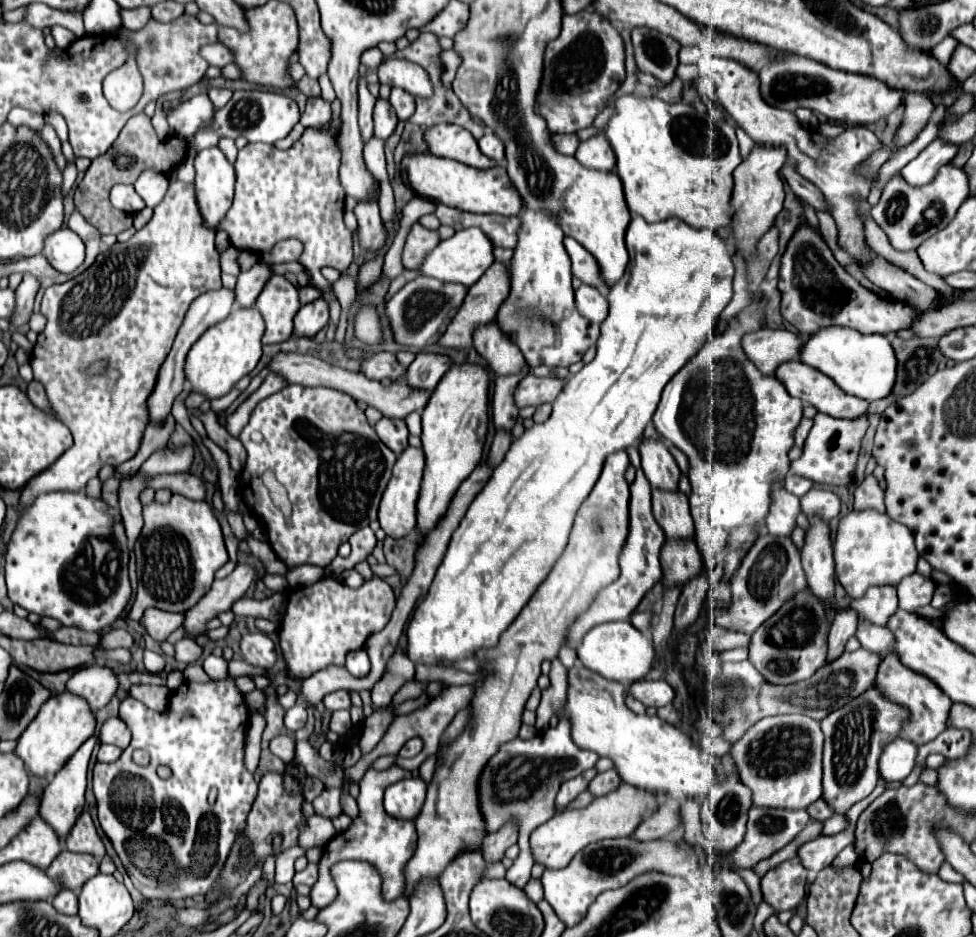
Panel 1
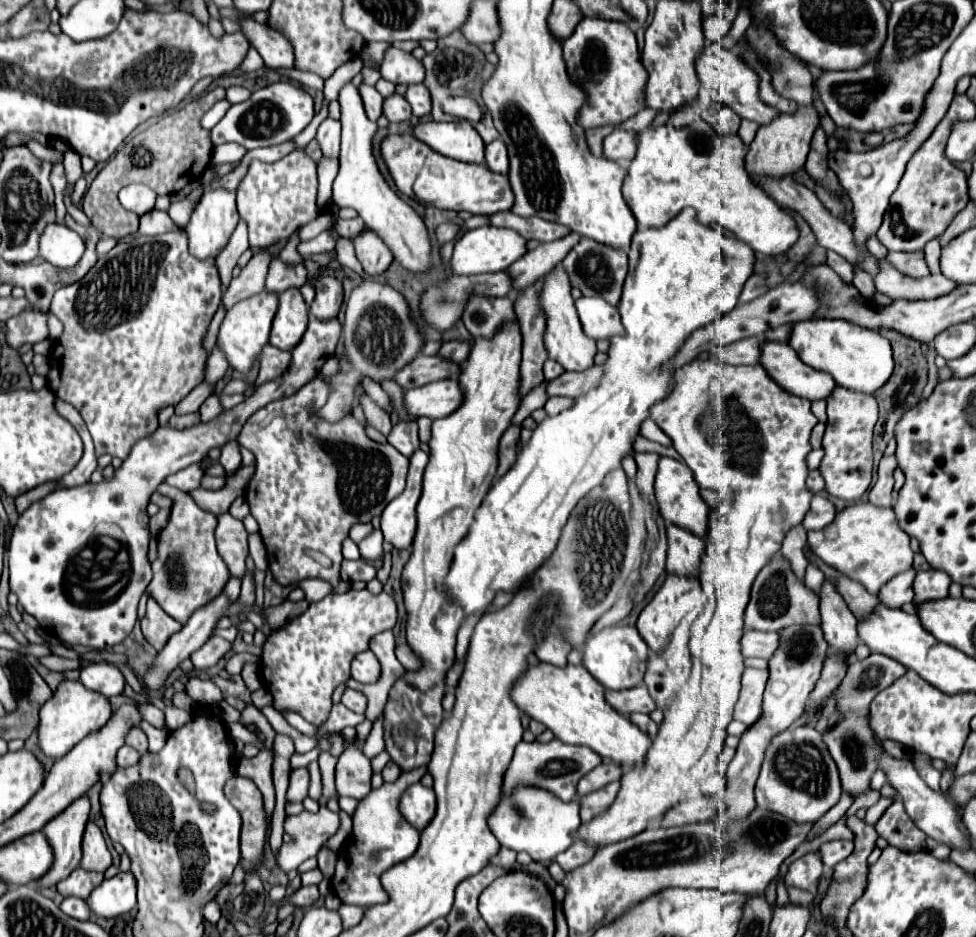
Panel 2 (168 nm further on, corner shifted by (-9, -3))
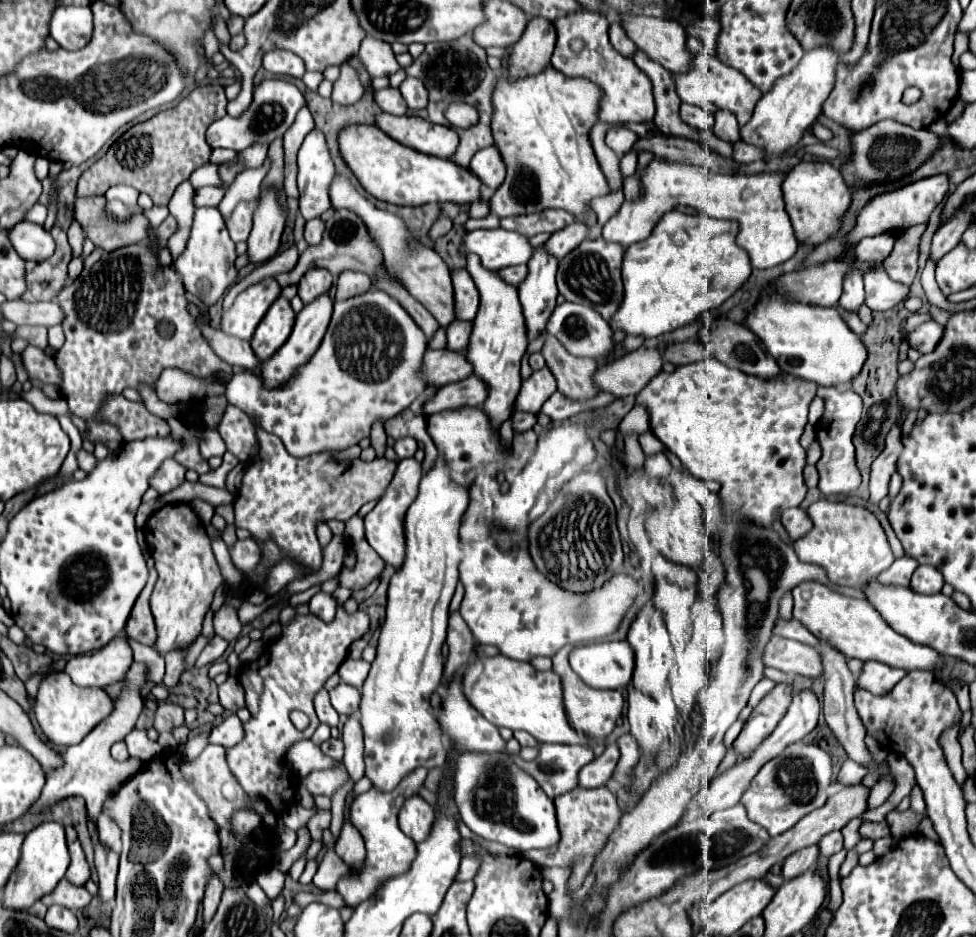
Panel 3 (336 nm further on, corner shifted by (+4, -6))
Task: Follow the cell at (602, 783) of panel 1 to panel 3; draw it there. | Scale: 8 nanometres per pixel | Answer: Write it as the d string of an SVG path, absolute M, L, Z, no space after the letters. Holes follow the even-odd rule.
M579 786L571 792L565 792L563 796L555 798L555 814L557 814L557 824L559 824L559 834L561 834L559 844L555 844L551 848L543 848L543 850L531 850L531 852L525 852L523 856L539 868L573 866L571 868L573 872L567 880L567 890L573 892L575 888L579 888L579 884L583 884L587 872L591 870L595 856L607 842L609 834L617 828L623 812L619 808L617 796L607 786L599 786L599 788L591 788L591 790Z

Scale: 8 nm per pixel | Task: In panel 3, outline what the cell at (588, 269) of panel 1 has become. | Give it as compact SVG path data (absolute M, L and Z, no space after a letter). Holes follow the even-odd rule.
M587 238L579 248L569 252L563 260L559 260L557 270L557 288L559 294L567 302L587 304L595 308L607 322L619 310L619 300L623 300L623 282L621 282L621 262L623 262L623 246L605 242L603 238L591 240Z

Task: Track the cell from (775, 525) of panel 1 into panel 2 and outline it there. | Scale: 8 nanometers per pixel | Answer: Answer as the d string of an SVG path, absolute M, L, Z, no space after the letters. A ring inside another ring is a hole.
M794 525L784 541L782 541L782 549L780 553L790 557L792 561L792 569L798 573L798 577L804 577L804 569L808 565L806 561L806 555L804 555L804 545L806 545L806 529L802 525Z

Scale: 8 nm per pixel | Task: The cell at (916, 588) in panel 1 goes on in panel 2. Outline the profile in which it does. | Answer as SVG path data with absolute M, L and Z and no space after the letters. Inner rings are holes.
M918 571L914 579L914 603L926 603L948 597L950 577L944 571Z

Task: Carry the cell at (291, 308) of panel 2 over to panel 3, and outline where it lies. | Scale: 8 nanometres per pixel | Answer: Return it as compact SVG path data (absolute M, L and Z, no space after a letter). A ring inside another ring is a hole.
M279 296L271 304L271 308L263 316L263 320L259 322L259 326L251 338L251 348L253 348L255 356L259 358L259 362L269 360L287 342L287 338L293 330L293 322L295 322L295 312L293 312L289 300Z

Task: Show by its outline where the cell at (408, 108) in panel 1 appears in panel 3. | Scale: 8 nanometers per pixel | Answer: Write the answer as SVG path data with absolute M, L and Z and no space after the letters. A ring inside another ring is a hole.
M405 78L405 82L399 86L409 110L423 110L427 106L427 88L421 80Z

